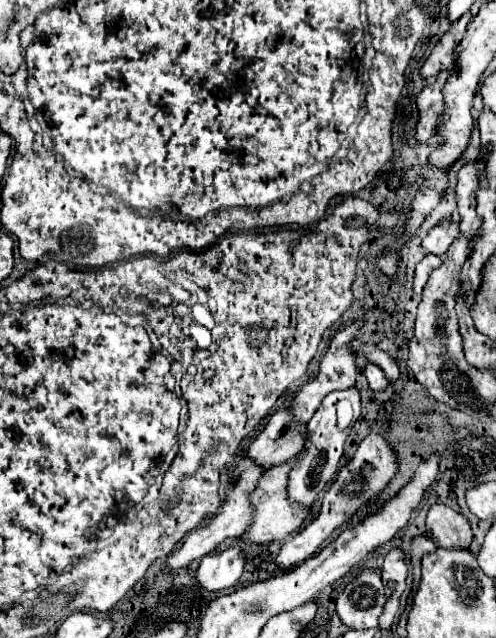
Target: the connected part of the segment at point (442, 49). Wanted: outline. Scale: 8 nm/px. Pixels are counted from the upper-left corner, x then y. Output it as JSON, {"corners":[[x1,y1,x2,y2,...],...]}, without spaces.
{"corners":[[468,16,460,18,456,24,450,26,450,30,440,38,440,42,432,48,432,54,428,56,428,60,422,64,420,68,420,76,424,80,428,80,430,76,436,76,440,70,452,70,454,66,454,54,456,54,456,46,460,44,464,32,466,32,466,24,470,22]]}

